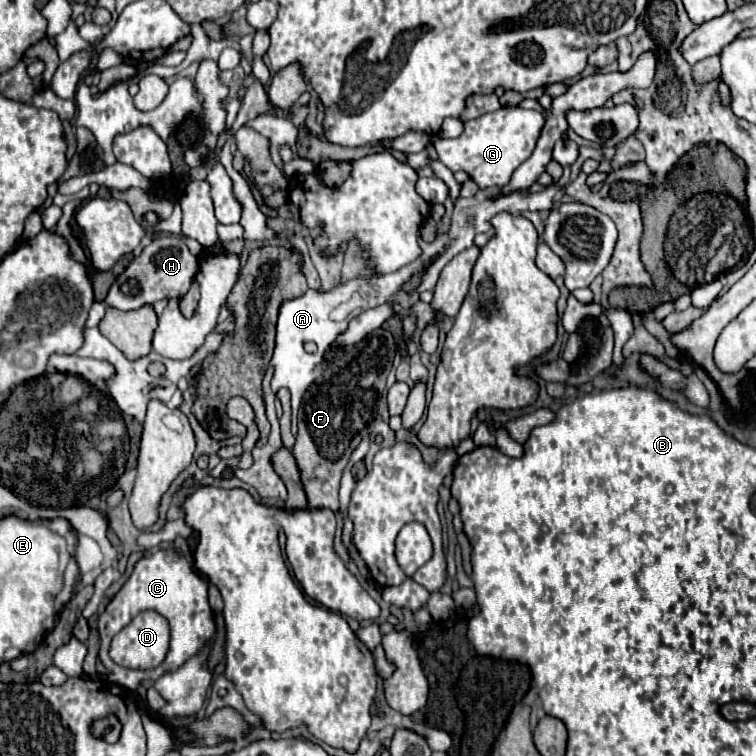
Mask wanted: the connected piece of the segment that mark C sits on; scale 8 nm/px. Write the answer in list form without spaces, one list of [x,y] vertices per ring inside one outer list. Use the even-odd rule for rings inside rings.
[[[160,549],[152,555],[144,555],[136,565],[128,581],[120,587],[120,591],[112,597],[112,601],[106,605],[104,613],[98,617],[98,633],[100,633],[100,661],[108,671],[108,681],[122,685],[126,689],[138,689],[138,685],[144,679],[156,681],[164,673],[180,669],[190,657],[198,655],[208,641],[214,639],[216,627],[214,627],[214,617],[212,609],[208,605],[208,583],[194,571],[192,563],[178,551],[166,551]],[[144,609],[154,609],[160,615],[164,615],[170,623],[170,651],[162,665],[148,669],[148,671],[134,671],[134,669],[124,669],[116,665],[108,657],[108,645],[122,627],[130,623],[130,619],[136,617],[136,613]]]

